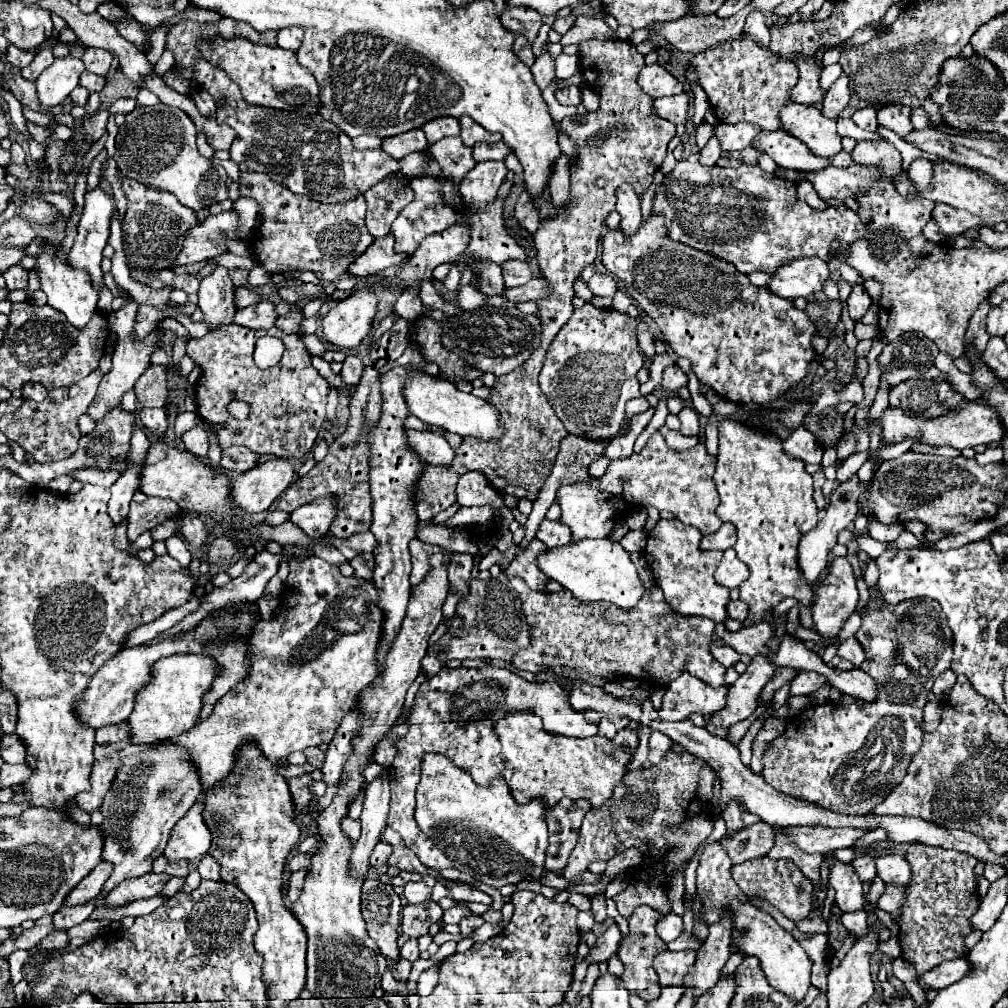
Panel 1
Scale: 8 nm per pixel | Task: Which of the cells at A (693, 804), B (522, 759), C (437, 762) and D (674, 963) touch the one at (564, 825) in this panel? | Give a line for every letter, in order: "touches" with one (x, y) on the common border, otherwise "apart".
A: touches (576, 840)
B: touches (573, 800)
C: touches (548, 840)
D: apart

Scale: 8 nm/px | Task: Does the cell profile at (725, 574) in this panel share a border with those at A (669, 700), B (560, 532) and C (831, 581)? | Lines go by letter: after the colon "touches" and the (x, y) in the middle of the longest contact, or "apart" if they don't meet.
A: apart
B: apart
C: apart

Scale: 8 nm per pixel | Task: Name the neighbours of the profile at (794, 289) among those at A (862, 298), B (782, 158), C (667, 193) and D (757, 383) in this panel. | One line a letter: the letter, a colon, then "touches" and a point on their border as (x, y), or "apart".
A: apart
B: apart
C: touches (800, 258)
D: touches (778, 295)

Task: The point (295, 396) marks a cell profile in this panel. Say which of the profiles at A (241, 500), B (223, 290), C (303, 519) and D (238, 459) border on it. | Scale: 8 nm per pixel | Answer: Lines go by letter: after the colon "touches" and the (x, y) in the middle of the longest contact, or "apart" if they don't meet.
A: touches (277, 456)
B: touches (220, 326)
C: apart
D: touches (244, 447)

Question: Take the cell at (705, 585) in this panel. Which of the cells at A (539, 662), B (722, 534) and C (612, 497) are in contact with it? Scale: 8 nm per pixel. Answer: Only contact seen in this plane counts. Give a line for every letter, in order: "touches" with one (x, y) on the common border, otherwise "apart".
A: touches (680, 613)
B: touches (708, 550)
C: touches (690, 525)

